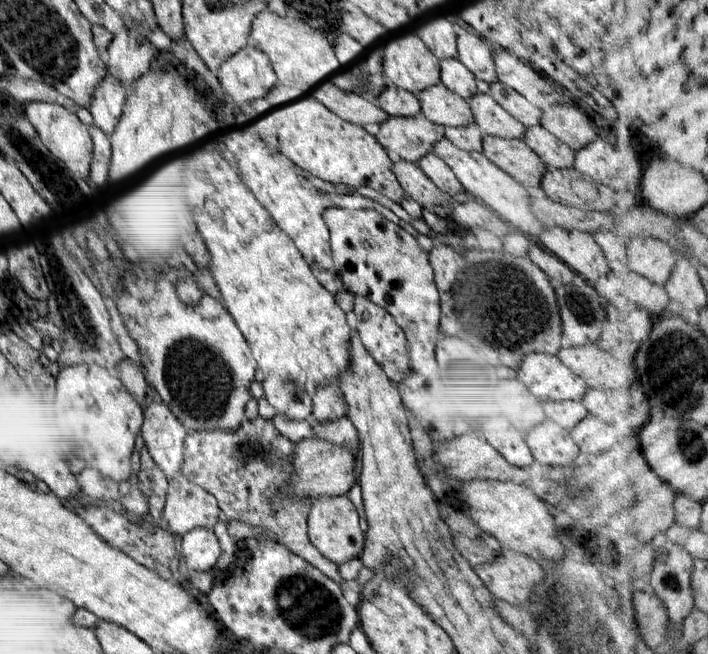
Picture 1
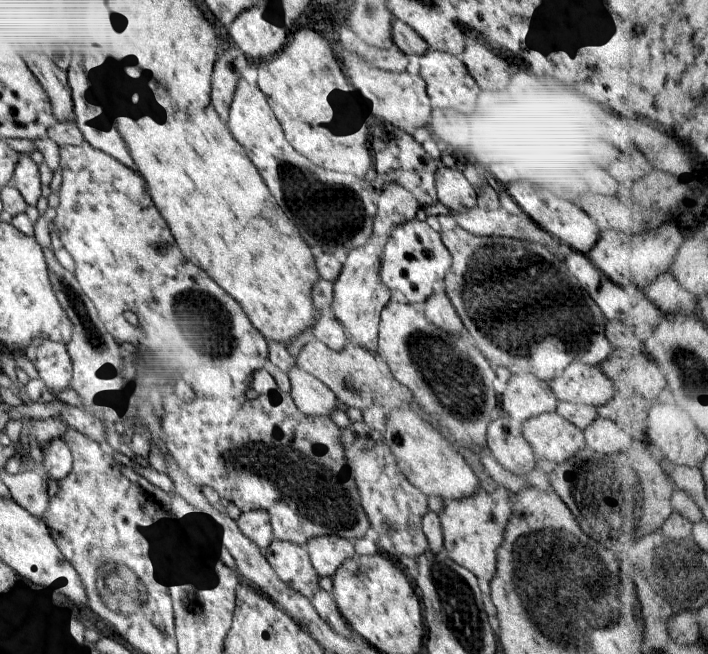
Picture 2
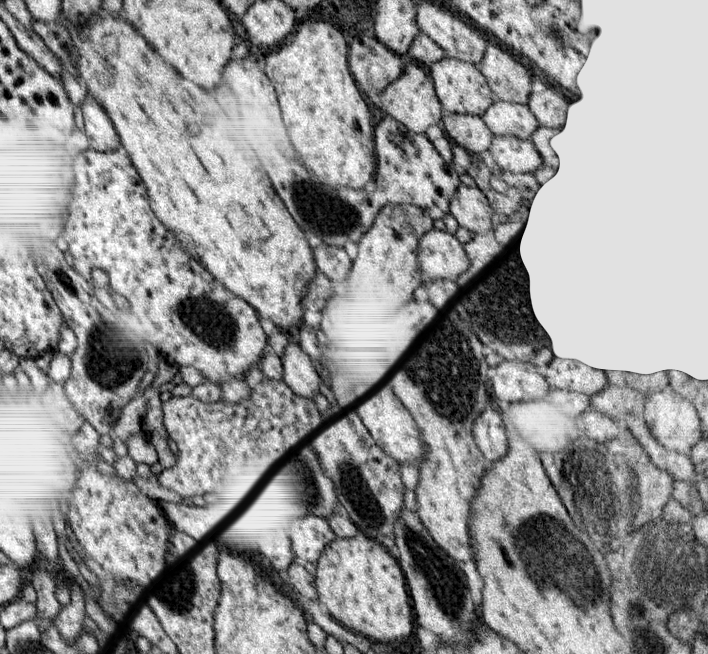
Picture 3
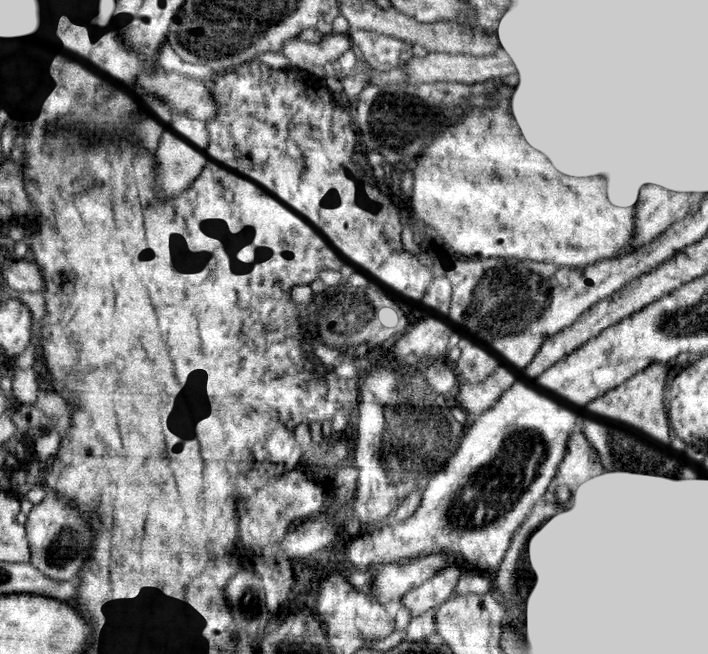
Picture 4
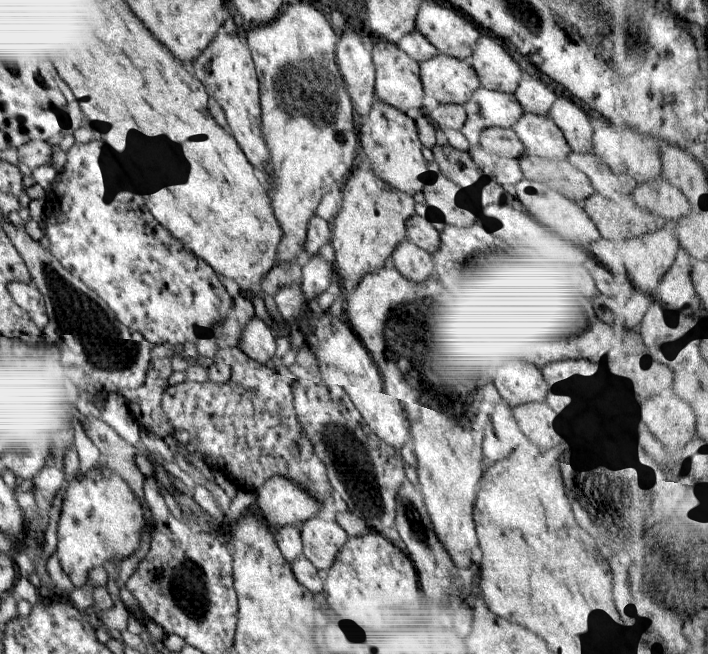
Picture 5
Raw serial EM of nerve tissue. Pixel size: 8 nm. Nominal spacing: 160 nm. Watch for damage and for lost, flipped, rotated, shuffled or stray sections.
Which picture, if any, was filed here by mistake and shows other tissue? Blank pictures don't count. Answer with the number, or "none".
4

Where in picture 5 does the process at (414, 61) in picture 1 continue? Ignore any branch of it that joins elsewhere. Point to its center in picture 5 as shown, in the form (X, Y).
(447, 80)

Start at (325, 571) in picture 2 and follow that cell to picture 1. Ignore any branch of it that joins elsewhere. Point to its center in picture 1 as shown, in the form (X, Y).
(334, 528)

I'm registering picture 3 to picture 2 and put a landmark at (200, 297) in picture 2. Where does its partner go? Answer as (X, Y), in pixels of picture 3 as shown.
(206, 303)

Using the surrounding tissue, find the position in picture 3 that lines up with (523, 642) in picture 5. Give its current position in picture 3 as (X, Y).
(510, 636)

